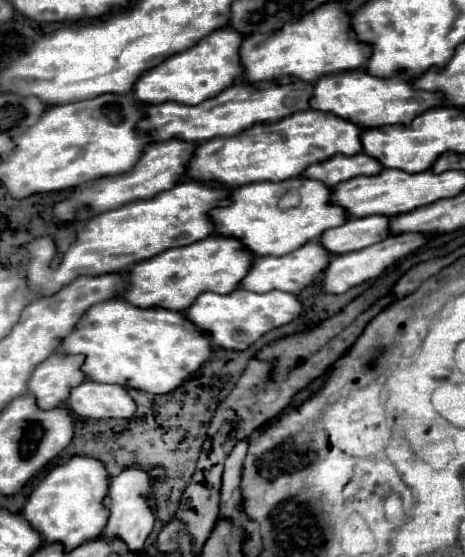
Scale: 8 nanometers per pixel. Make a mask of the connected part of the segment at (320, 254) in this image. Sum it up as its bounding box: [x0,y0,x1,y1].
[241,241,331,293]

